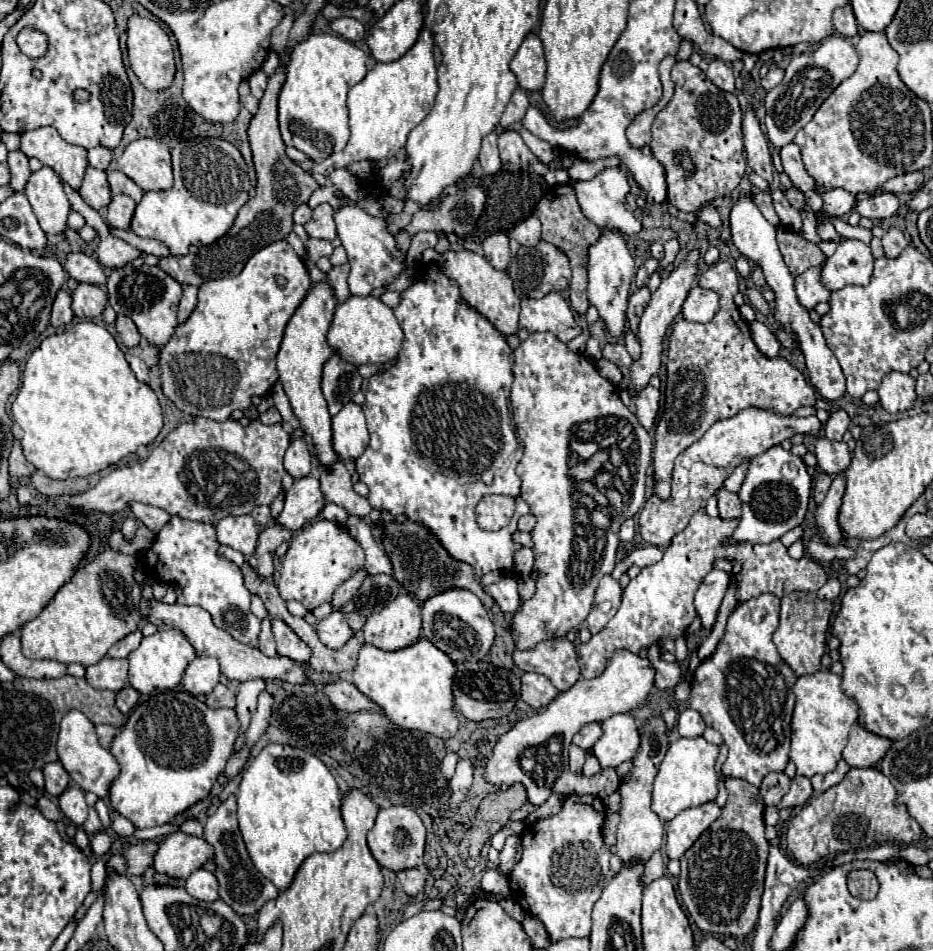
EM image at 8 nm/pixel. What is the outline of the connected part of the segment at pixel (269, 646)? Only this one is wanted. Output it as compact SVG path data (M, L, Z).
M265 617L261 621L261 633L259 633L259 649L269 655L269 657L275 657L277 651L275 651L275 639L273 639L273 631L271 631L271 617Z

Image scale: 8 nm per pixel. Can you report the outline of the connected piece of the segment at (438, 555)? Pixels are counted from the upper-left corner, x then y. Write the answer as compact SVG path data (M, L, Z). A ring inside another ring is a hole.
M405 521L403 525L401 523L383 523L383 527L385 527L385 533L387 533L385 539L383 539L383 545L385 545L385 551L387 551L389 559L391 559L391 563L393 563L395 579L407 591L417 593L419 603L423 603L427 597L433 597L433 595L449 589L449 587L465 587L465 589L477 593L481 603L487 609L493 607L495 601L477 583L471 565L451 559L447 555L447 551L439 545L439 541L423 525L413 523L413 521Z

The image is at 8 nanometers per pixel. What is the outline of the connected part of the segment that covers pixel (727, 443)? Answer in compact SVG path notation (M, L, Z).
M747 407L729 419L717 421L699 441L695 441L689 449L685 449L675 459L675 469L673 469L673 479L671 479L671 487L673 487L671 499L661 501L653 495L641 509L639 533L641 533L643 541L657 545L661 549L667 547L671 543L671 539L687 527L691 515L705 507L707 499L723 485L723 479L743 459L751 459L755 455L765 453L767 449L789 439L793 433L817 433L819 431L817 425L819 425L819 421L815 415L811 415L811 417L795 417L795 415L783 417L783 415L777 415L763 407Z

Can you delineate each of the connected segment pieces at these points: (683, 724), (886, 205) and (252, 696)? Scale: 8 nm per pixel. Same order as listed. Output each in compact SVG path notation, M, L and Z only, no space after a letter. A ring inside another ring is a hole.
M685 709L679 713L675 729L681 737L699 737L705 731L705 721L701 719L701 715L697 711Z
M881 193L871 197L869 201L863 199L855 205L855 211L867 219L889 219L899 211L899 197L895 193Z
M255 679L255 681L247 681L247 683L241 683L239 685L239 693L237 693L237 717L239 717L239 723L241 723L241 731L239 731L239 739L235 741L235 749L243 747L243 733L249 725L249 719L251 719L251 713L255 711L255 705L257 705L257 695L265 689L265 681L263 679Z

